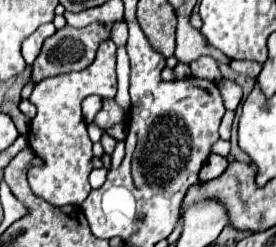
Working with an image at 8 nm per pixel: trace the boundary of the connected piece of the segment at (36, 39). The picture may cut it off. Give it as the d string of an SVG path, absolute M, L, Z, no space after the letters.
M42 24L32 36L28 36L28 38L22 42L22 56L24 56L24 60L26 60L28 66L30 66L32 60L36 60L36 56L40 54L40 44L42 44L48 36L52 36L54 32L56 32L54 24Z

